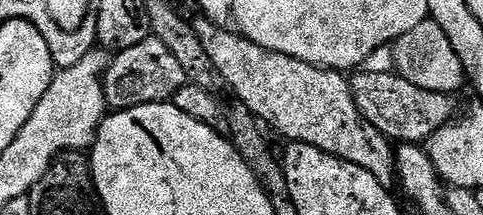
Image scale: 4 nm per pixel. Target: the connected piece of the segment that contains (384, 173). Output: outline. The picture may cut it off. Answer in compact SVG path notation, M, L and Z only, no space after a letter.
M206 17L194 20L193 26L224 84L256 119L280 131L284 140L313 145L333 157L361 165L361 169L373 173L383 187L396 186L396 148L392 140L365 121L351 92L351 80L344 72L315 67L297 57L270 51L249 41L238 30L228 29Z

